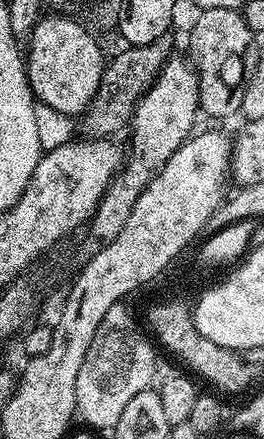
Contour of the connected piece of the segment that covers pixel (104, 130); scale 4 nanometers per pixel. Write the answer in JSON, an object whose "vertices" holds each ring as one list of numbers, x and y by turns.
{"vertices":[[166,34,159,37,157,41,150,42,149,45,129,45,122,48,123,51,117,54,112,61,110,58,103,70,102,83,97,93,94,94,93,101,79,119,79,131,84,138,112,138,117,135,115,133,122,128,124,130,130,124,134,106,148,91,161,68,172,56,171,38,170,34]]}

